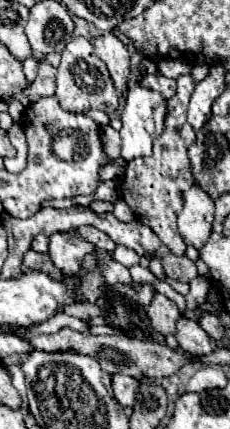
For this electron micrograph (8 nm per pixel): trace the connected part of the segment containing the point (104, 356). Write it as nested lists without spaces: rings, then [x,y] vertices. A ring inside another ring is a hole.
[[[60,329],[58,333],[52,335],[34,335],[28,339],[34,351],[46,351],[46,353],[62,353],[62,351],[72,351],[72,353],[82,353],[92,359],[96,359],[106,373],[124,373],[130,377],[170,377],[176,373],[182,365],[192,363],[196,357],[186,353],[186,351],[172,351],[166,345],[160,343],[148,343],[148,341],[130,341],[130,337],[122,335],[92,335],[92,333],[78,333],[72,329]]]

